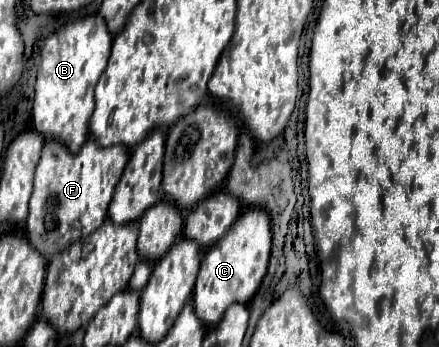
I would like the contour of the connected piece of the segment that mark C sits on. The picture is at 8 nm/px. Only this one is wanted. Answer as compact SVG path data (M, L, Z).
M247 208L245 212L241 212L239 220L235 220L235 224L227 230L227 236L223 236L223 240L219 240L215 248L209 248L205 252L193 290L193 302L199 320L205 322L207 328L217 326L217 322L231 304L247 304L253 298L267 272L271 236L273 232L269 214L263 212L263 208Z

